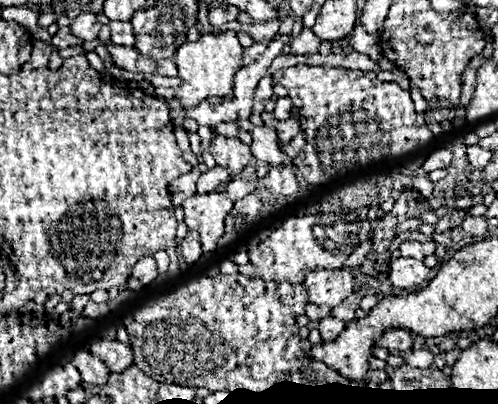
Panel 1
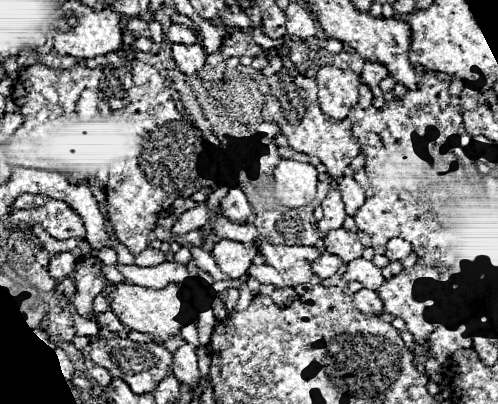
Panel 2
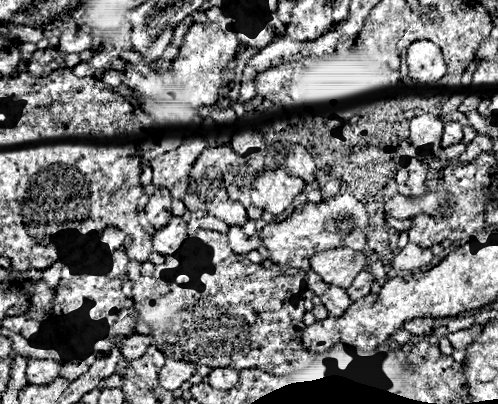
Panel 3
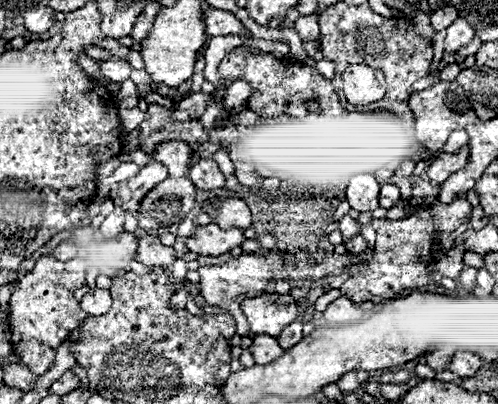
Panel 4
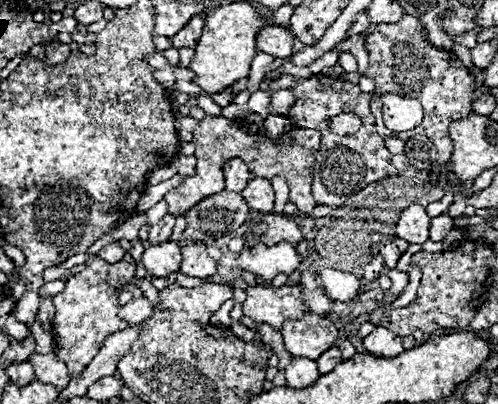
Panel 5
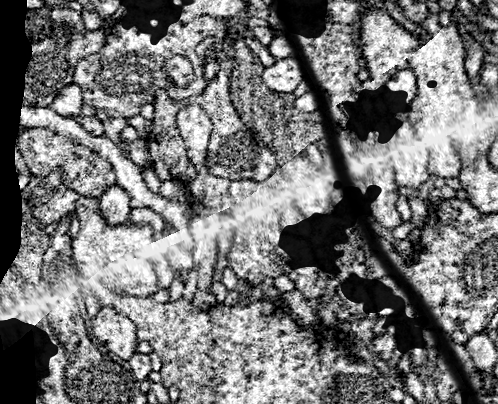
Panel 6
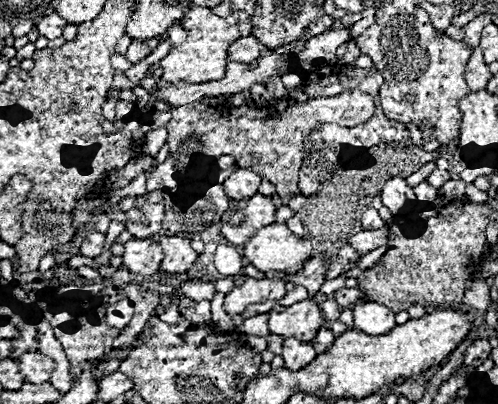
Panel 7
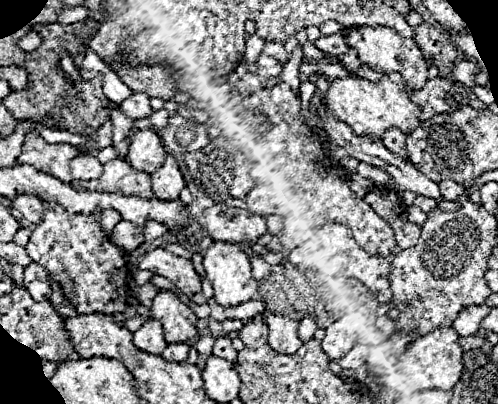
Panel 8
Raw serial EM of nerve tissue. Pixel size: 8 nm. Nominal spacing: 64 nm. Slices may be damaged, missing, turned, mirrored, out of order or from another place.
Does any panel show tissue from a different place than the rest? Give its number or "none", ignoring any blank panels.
none

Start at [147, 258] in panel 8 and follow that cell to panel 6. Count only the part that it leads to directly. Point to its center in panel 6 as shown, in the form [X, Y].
[384, 209]

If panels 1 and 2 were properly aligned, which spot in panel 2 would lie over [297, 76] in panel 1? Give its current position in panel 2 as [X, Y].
[130, 233]

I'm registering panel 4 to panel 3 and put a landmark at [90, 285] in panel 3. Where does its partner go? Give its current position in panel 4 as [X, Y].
[44, 294]

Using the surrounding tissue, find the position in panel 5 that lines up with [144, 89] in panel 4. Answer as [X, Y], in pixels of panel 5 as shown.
[207, 102]

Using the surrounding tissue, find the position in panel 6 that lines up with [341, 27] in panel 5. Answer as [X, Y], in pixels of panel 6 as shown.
[95, 143]

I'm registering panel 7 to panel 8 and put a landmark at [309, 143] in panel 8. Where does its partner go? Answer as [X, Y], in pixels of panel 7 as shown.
[239, 111]

